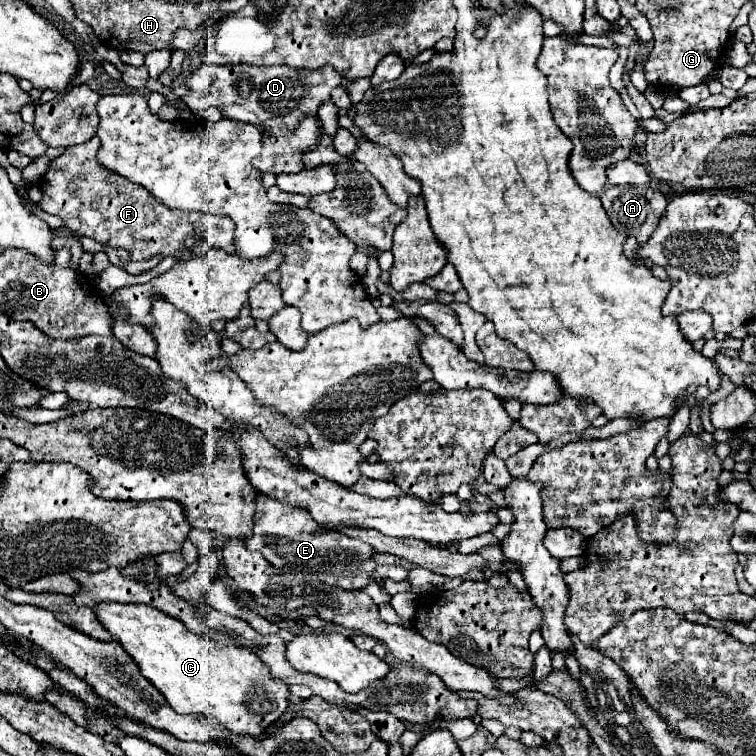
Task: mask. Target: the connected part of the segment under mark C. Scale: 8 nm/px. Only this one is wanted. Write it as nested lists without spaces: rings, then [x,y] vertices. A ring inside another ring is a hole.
[[[103,603],[97,617],[177,713],[213,717],[231,733],[259,737],[289,709],[289,687],[273,679],[247,647],[215,645],[213,639],[191,633],[175,617],[143,603]]]

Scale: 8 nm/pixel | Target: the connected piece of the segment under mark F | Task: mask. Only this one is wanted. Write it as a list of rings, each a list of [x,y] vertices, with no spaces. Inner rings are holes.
[[[95,137],[81,145],[67,147],[59,157],[51,159],[51,167],[41,179],[41,191],[43,199],[39,207],[45,213],[61,217],[65,227],[83,237],[91,237],[101,245],[127,249],[131,261],[143,261],[151,255],[193,259],[211,247],[235,253],[235,223],[229,217],[197,211],[189,213],[161,205],[145,187],[125,181],[125,177],[105,169],[95,159]],[[195,245],[201,245],[201,251],[191,251]]]

